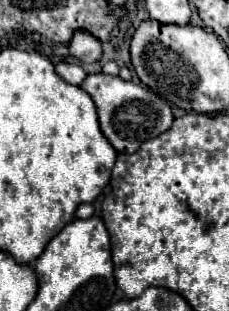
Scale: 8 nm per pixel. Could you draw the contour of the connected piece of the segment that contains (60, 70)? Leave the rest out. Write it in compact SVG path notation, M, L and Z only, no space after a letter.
M57 62L55 64L55 72L69 84L81 84L85 80L85 76L87 76L81 66L69 64L69 62Z

